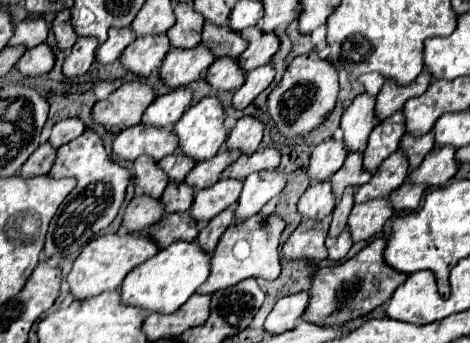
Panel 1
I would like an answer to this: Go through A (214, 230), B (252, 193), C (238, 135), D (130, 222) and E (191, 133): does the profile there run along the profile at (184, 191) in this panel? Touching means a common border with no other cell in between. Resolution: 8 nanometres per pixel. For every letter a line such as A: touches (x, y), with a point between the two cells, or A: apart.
A: apart
B: apart
C: apart
D: touches (162, 204)
E: apart

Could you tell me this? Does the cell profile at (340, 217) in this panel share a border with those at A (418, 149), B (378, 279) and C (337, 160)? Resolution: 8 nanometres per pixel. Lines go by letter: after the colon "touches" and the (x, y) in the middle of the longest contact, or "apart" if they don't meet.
A: apart
B: apart
C: apart

